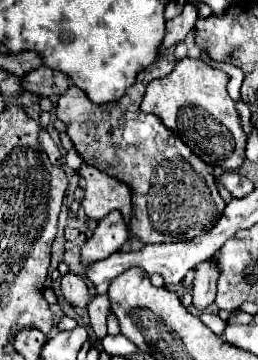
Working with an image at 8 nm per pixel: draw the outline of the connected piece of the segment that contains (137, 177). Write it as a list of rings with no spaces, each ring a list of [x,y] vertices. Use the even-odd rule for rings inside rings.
[[[172,53],[160,55],[138,75],[136,85],[128,89],[116,105],[94,105],[86,99],[84,91],[76,87],[68,87],[56,101],[56,117],[64,121],[66,133],[84,163],[94,165],[132,189],[134,219],[130,231],[144,243],[188,241],[212,229],[226,205],[218,195],[214,169],[200,161],[156,115],[140,109],[146,83],[168,75],[174,65],[176,57]]]

